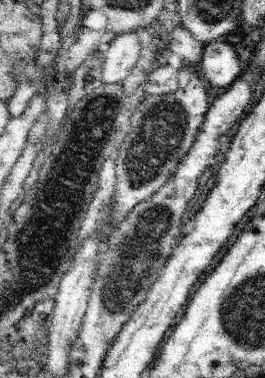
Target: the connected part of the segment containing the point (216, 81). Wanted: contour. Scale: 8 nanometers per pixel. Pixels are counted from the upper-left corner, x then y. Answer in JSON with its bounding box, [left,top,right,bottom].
[201,40,241,88]

